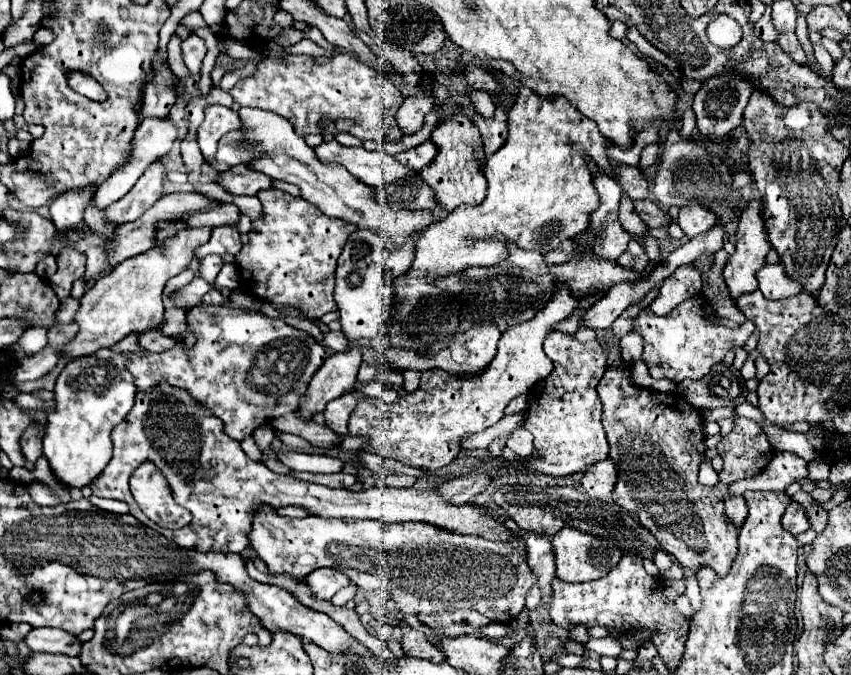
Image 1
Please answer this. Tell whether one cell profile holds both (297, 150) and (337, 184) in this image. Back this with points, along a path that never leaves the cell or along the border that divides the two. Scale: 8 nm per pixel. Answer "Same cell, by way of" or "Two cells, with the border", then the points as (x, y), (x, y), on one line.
Same cell, by way of (319, 169)

